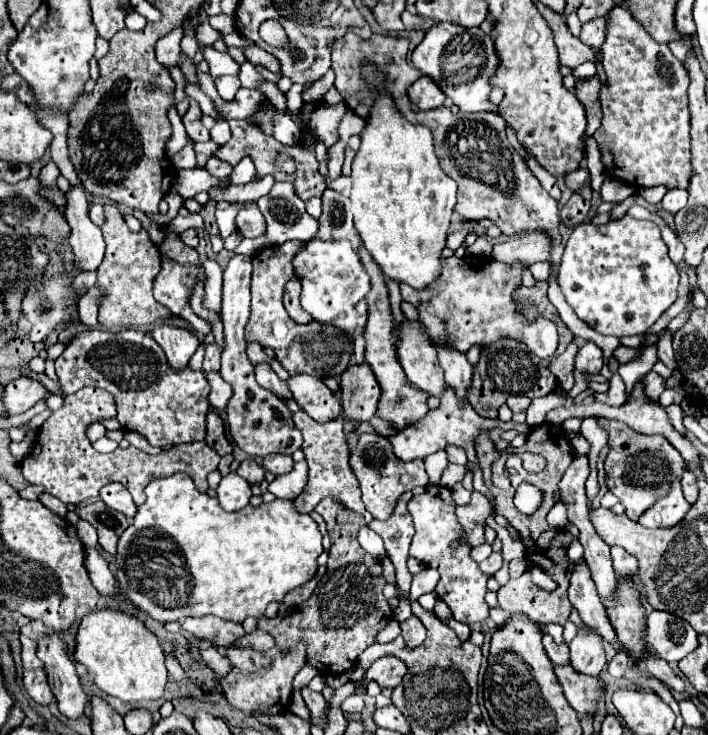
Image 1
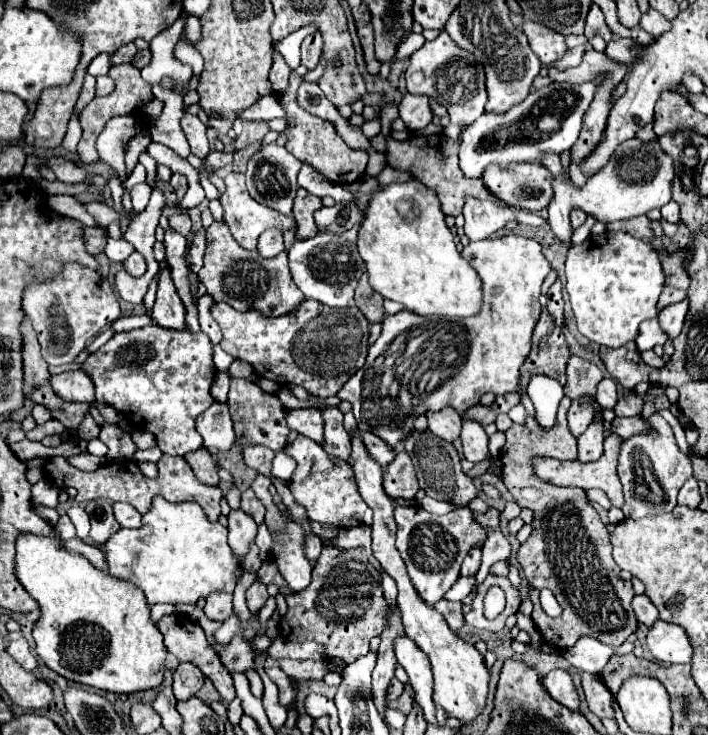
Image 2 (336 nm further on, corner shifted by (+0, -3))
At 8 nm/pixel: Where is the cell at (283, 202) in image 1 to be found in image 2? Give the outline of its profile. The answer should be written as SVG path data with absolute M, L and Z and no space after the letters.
M269 143L269 145L263 145L247 163L247 191L249 195L283 213L283 215L291 215L293 213L293 201L295 201L295 195L297 195L297 173L301 169L301 161L297 161L285 147L279 147L275 143Z

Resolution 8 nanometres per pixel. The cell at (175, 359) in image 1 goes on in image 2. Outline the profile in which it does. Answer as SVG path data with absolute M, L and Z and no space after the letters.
M163 271L159 279L159 291L157 291L151 319L153 323L167 327L167 329L187 329L185 317L187 317L187 309L181 297L177 295L177 289L171 281L171 273Z

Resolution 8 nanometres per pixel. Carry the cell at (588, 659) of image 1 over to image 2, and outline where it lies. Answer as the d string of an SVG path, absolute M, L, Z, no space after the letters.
M553 669L543 677L543 685L549 691L549 695L559 701L561 705L565 705L571 711L579 709L579 695L577 689L573 685L571 675L565 669Z

